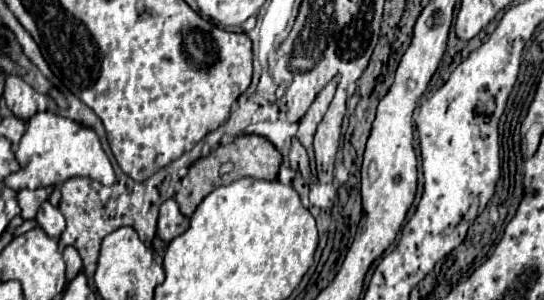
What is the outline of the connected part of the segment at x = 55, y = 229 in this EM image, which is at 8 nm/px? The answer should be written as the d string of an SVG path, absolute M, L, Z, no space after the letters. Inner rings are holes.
M43 202L35 220L39 222L39 226L49 234L49 236L59 236L65 230L65 218L59 212L59 208L55 208L49 202Z

